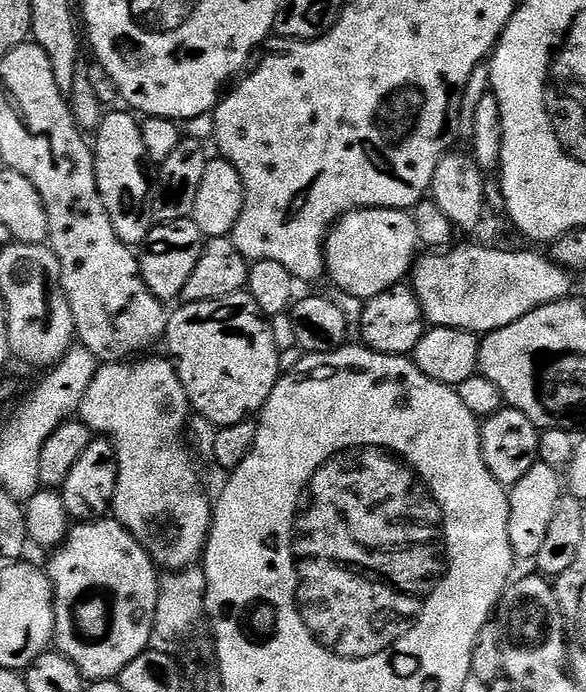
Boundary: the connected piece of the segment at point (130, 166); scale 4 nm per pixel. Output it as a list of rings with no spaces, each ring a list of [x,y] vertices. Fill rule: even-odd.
[[[109,111],[94,133],[96,181],[106,214],[110,214],[114,234],[118,234],[126,245],[139,246],[154,226],[150,207],[150,193],[154,184],[148,181],[148,155],[146,146],[142,146],[141,121],[131,111],[123,111]]]

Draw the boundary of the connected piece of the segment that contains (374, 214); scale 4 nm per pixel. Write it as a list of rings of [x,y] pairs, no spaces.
[[[359,208],[353,212],[348,212],[341,220],[336,221],[324,240],[324,266],[327,279],[332,279],[333,281],[331,281],[331,283],[335,285],[335,287],[340,288],[348,294],[354,295],[355,298],[362,301],[368,300],[371,297],[377,297],[378,294],[382,294],[386,290],[393,288],[394,285],[401,283],[411,273],[411,268],[417,255],[416,248],[419,249],[419,246],[420,243],[417,238],[417,227],[414,226],[414,220],[409,211],[399,208]]]

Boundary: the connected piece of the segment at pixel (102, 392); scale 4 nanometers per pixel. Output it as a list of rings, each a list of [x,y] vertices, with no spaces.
[[[149,355],[147,358],[133,358],[118,364],[101,363],[94,374],[94,382],[90,382],[90,390],[86,390],[86,394],[82,398],[82,406],[78,416],[82,423],[91,428],[97,437],[110,441],[116,451],[118,486],[112,499],[111,515],[138,541],[142,546],[142,550],[146,550],[146,554],[150,554],[150,558],[156,564],[157,569],[167,570],[168,572],[181,572],[184,569],[193,567],[203,557],[204,548],[210,542],[214,504],[211,499],[207,500],[204,497],[204,488],[200,485],[200,472],[196,469],[195,458],[192,457],[193,449],[191,447],[188,449],[184,445],[184,434],[186,438],[186,429],[190,424],[190,405],[186,390],[176,373],[176,366],[171,359],[163,358],[164,360],[159,360],[158,357],[151,356]]]

